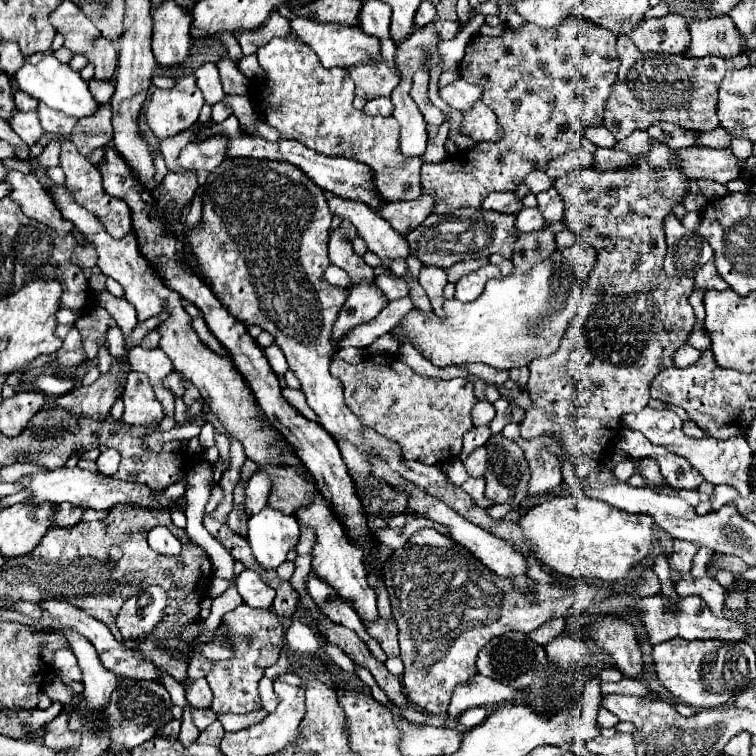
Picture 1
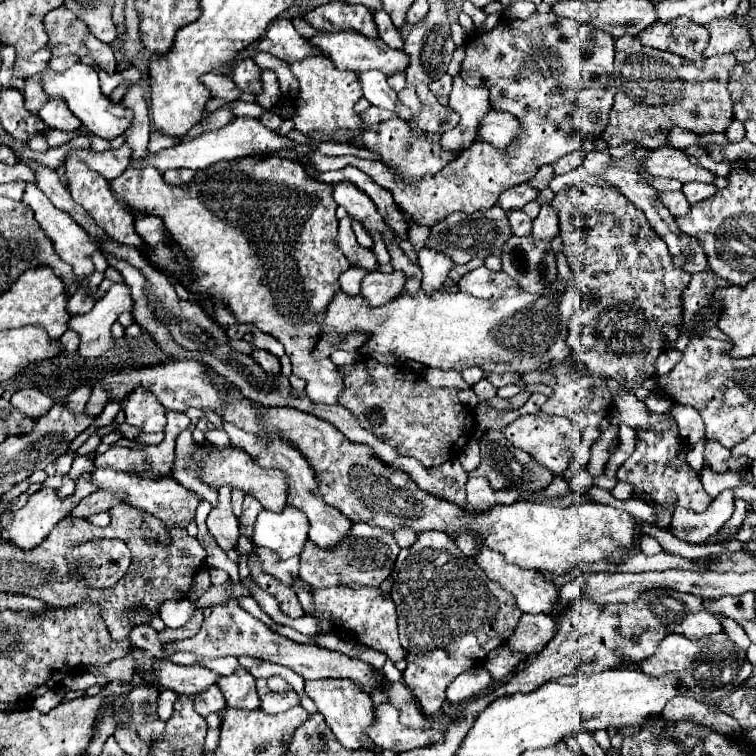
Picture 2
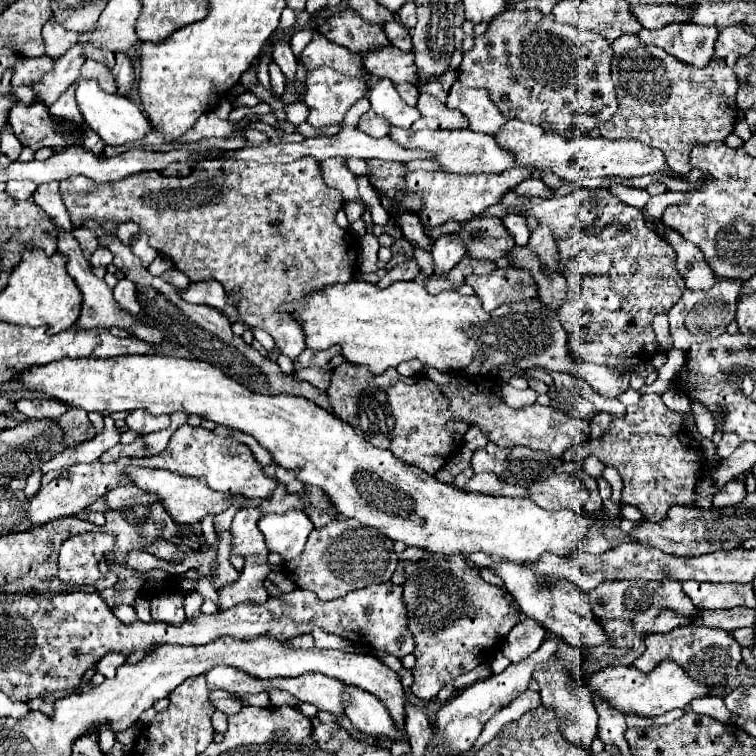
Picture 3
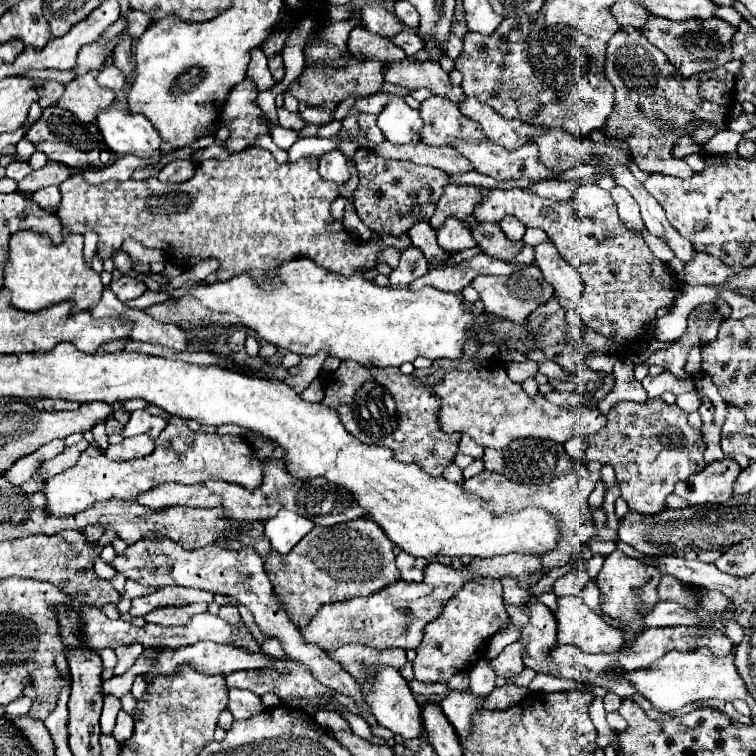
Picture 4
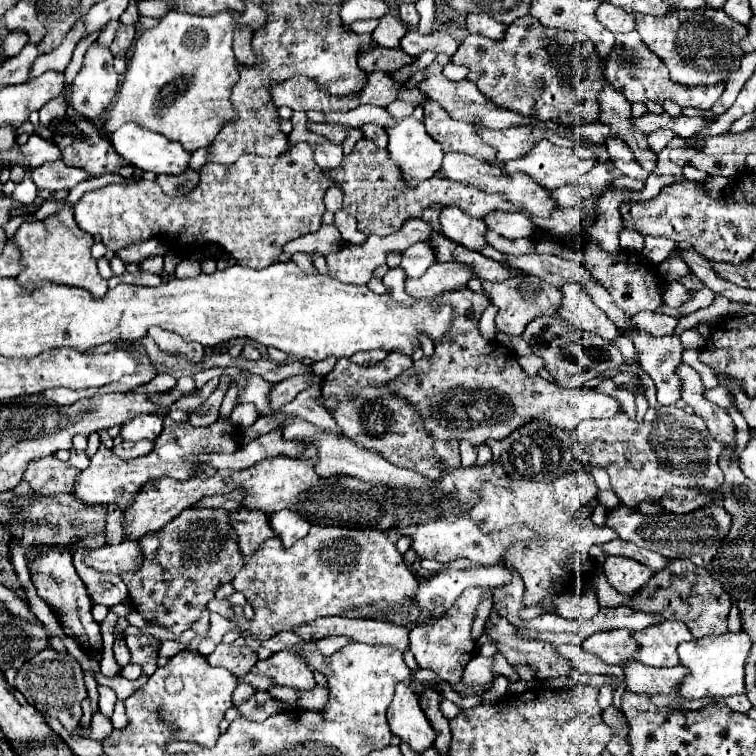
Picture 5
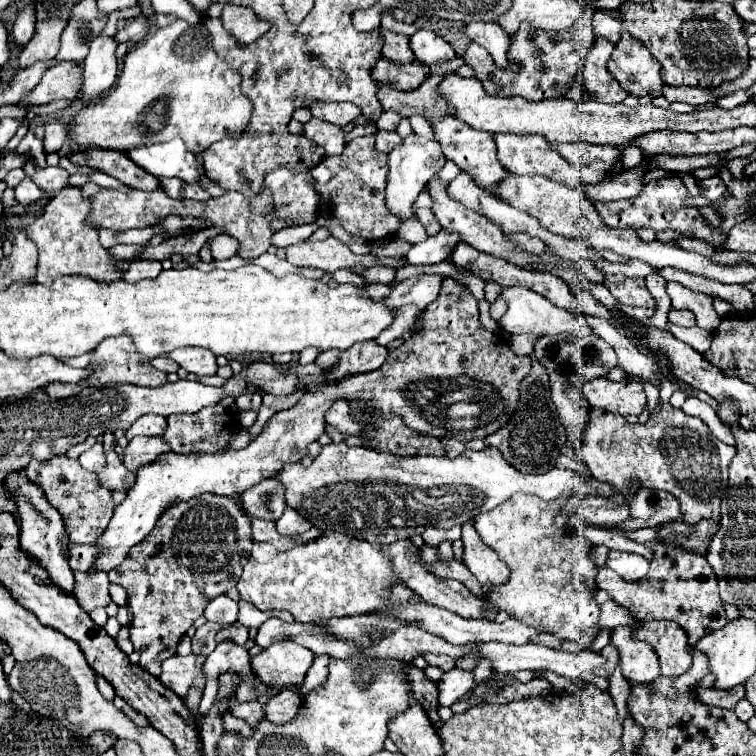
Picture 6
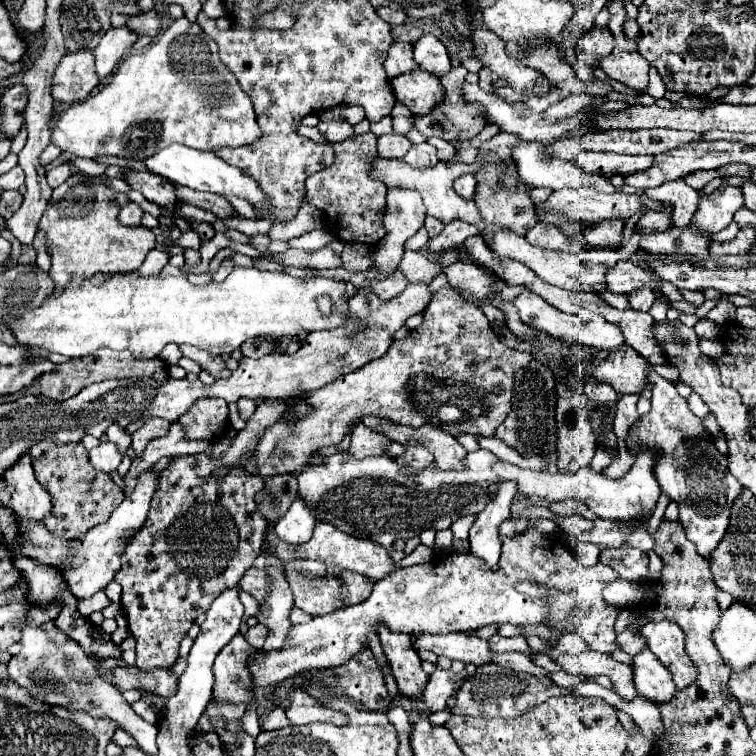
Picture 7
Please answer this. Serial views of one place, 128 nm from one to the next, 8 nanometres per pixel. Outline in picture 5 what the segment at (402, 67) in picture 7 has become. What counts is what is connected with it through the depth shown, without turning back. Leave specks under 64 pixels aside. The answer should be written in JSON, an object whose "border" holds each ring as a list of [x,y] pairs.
{"border":[[[392,14],[380,18],[376,30],[372,32],[372,40],[376,44],[384,44],[384,48],[398,48],[400,38],[408,32],[408,28]]]}

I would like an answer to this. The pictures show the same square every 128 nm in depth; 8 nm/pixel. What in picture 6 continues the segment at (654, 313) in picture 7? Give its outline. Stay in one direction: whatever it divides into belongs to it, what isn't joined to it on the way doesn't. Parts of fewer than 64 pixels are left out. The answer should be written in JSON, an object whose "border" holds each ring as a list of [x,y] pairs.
{"border":[[[670,322],[668,323],[668,328],[674,337],[692,346],[702,354],[711,346],[713,333],[706,329],[697,326],[681,327]]]}

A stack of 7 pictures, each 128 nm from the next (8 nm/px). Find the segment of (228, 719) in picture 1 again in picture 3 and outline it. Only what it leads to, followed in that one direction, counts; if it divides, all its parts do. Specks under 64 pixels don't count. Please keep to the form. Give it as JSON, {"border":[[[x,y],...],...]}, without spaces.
{"border":[[[268,690],[268,696],[270,696],[270,702],[274,706],[286,706],[286,704],[288,706],[298,706],[300,704],[300,700],[286,690]]]}

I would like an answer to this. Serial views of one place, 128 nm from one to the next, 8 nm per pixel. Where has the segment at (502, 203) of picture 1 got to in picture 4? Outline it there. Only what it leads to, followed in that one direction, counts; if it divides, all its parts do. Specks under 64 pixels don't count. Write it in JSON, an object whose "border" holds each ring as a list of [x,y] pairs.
{"border":[[[546,180],[536,182],[530,186],[532,192],[536,192],[542,198],[550,200],[568,200],[568,196],[574,196],[578,190],[578,182],[558,182],[558,180]]]}

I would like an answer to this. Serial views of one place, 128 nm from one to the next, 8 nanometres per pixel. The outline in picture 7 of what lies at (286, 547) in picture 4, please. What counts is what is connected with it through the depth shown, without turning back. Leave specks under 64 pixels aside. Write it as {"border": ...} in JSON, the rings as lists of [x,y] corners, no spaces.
{"border":[[[300,498],[292,502],[288,514],[284,518],[280,518],[274,526],[274,532],[282,540],[288,540],[288,544],[308,542],[312,538],[312,530],[314,530],[312,512],[308,512],[308,508],[304,508],[304,500],[300,500]]]}

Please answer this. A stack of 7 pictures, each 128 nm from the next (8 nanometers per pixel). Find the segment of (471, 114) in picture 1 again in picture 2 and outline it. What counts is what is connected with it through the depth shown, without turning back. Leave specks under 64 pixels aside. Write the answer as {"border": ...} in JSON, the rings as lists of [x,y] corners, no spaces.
{"border":[[[490,108],[484,114],[484,118],[480,120],[476,140],[488,142],[494,148],[506,150],[506,146],[516,138],[518,130],[520,130],[520,124],[512,114],[502,114],[502,112],[496,112],[494,108]]]}

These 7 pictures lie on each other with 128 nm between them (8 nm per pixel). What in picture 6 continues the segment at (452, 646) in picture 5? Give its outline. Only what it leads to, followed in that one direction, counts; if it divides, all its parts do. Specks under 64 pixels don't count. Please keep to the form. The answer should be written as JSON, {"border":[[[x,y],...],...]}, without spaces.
{"border":[[[424,654],[424,660],[430,666],[438,666],[442,672],[450,672],[456,666],[456,660],[450,656],[436,656],[436,654]]]}

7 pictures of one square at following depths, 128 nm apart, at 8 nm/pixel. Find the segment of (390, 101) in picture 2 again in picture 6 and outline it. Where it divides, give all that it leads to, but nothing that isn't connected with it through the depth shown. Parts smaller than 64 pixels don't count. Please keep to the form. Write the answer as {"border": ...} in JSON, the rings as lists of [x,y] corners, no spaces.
{"border":[[[410,134],[402,140],[402,144],[394,146],[388,154],[388,186],[386,186],[386,204],[388,210],[396,216],[402,216],[406,220],[412,214],[412,202],[420,194],[420,190],[428,184],[428,180],[442,170],[446,158],[442,154],[442,148],[436,140],[422,138],[418,134]]]}

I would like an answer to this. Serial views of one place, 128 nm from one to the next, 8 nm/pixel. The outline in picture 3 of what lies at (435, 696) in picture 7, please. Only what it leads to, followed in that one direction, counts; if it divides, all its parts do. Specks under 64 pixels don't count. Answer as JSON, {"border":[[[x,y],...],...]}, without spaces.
{"border":[[[526,618],[522,622],[516,624],[516,628],[512,628],[512,632],[508,634],[502,654],[510,660],[510,662],[522,662],[524,658],[528,658],[530,654],[534,654],[542,640],[546,636],[546,628],[532,618]]]}

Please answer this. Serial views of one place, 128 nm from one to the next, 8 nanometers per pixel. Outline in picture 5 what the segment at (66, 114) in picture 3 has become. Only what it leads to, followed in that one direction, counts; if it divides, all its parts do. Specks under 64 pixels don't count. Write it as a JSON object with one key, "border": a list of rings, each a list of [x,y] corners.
{"border":[[[92,44],[86,50],[82,70],[74,78],[72,92],[70,92],[70,108],[88,120],[96,120],[110,108],[116,92],[118,92],[118,74],[114,70],[114,58],[108,48]]]}

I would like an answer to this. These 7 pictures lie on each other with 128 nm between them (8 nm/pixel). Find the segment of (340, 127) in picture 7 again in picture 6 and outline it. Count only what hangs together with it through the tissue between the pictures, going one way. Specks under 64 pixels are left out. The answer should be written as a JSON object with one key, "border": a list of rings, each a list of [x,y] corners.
{"border":[[[310,118],[304,124],[304,136],[314,144],[322,146],[326,156],[338,156],[344,150],[344,132],[338,126],[328,124],[324,120]]]}

